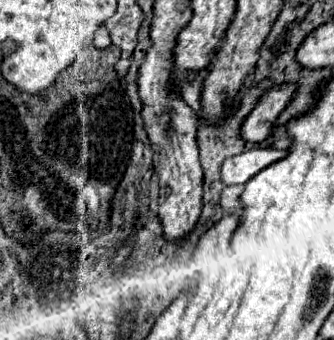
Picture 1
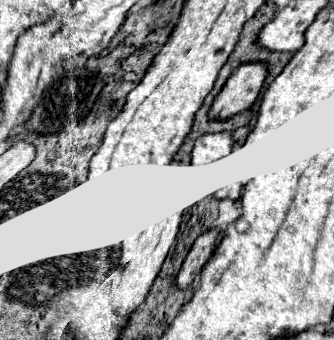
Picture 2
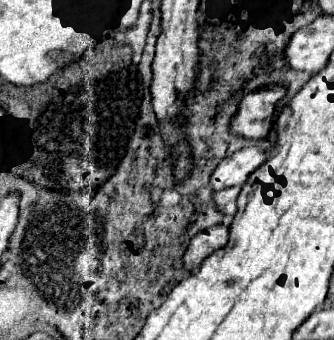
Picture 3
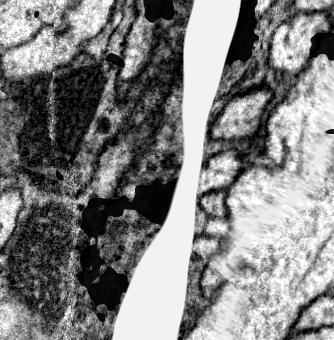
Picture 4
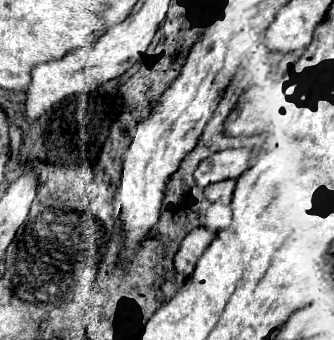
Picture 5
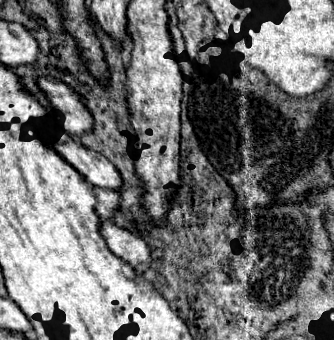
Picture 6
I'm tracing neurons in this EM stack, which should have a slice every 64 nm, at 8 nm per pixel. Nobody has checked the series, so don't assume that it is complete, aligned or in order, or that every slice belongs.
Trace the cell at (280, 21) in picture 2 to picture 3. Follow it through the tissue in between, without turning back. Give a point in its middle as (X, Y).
(309, 51)

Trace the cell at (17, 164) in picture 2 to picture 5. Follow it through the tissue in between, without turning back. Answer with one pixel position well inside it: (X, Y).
(5, 217)

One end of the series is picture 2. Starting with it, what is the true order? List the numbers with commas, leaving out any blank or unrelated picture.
2, 5, 4, 3, 6, 1

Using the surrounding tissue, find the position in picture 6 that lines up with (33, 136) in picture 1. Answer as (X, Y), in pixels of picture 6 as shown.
(298, 135)

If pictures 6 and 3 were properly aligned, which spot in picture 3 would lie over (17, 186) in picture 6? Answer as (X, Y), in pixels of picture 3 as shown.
(314, 192)

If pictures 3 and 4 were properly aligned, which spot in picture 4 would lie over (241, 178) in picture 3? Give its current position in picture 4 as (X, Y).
(230, 180)

